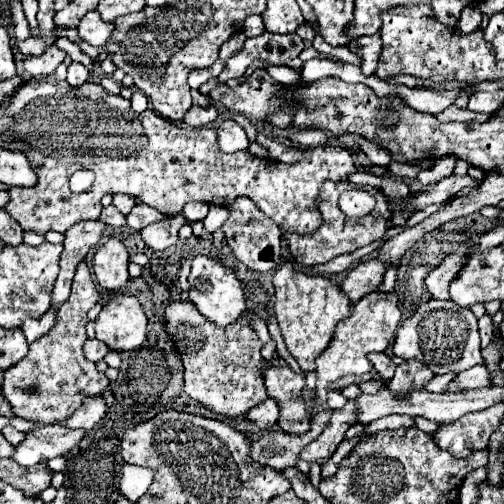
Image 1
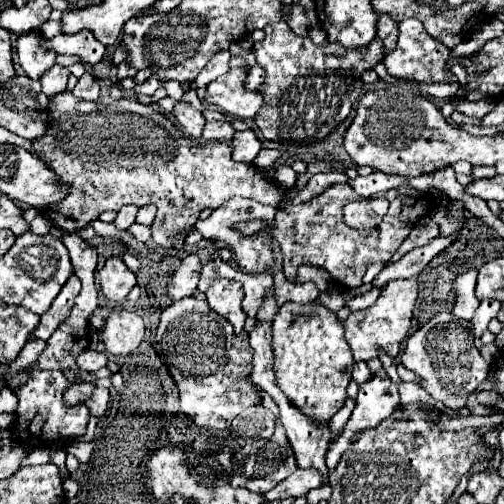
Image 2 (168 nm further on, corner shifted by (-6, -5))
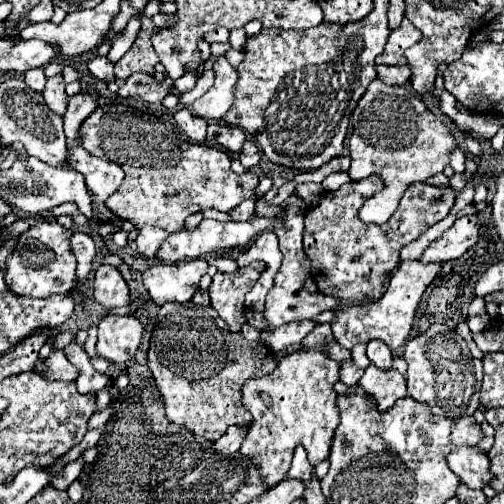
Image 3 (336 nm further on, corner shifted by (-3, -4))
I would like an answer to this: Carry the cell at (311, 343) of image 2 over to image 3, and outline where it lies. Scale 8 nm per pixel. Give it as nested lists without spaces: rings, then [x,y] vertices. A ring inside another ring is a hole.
[[[299,350],[281,358],[269,376],[243,384],[243,408],[253,416],[253,424],[249,426],[239,452],[259,468],[267,490],[287,478],[297,444],[305,446],[311,466],[329,458],[333,432],[339,426],[339,410],[335,406],[337,392],[333,390],[337,380],[339,362],[331,360],[321,350]],[[259,392],[265,392],[271,398],[271,404],[265,404]]]

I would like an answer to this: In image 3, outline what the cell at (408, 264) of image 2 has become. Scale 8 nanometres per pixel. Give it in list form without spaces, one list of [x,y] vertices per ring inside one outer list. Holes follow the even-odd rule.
[[[477,214],[461,216],[437,242],[433,242],[425,250],[421,262],[429,264],[429,262],[445,262],[461,258],[469,248],[473,248],[479,242],[479,228],[481,222]]]

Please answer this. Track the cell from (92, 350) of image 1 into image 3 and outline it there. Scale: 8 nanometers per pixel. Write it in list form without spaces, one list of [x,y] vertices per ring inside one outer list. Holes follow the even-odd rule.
[[[53,350],[45,360],[45,370],[37,374],[41,374],[47,380],[75,380],[77,378],[77,368],[67,360],[67,356],[63,354],[63,350]]]

